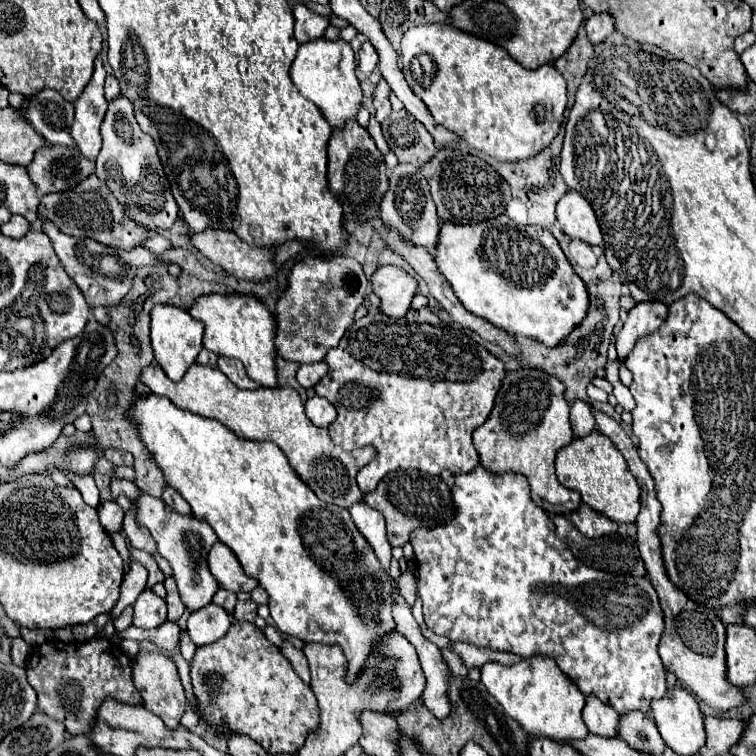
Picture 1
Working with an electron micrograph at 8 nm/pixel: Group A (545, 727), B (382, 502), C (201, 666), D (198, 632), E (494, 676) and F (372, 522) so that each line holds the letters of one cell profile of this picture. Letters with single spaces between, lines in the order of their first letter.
A E
B
C
D
F

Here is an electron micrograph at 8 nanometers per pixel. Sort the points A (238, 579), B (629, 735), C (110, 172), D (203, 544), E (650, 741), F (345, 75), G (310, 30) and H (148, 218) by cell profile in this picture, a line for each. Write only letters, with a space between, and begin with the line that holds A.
A
B E
C H
D
F
G

